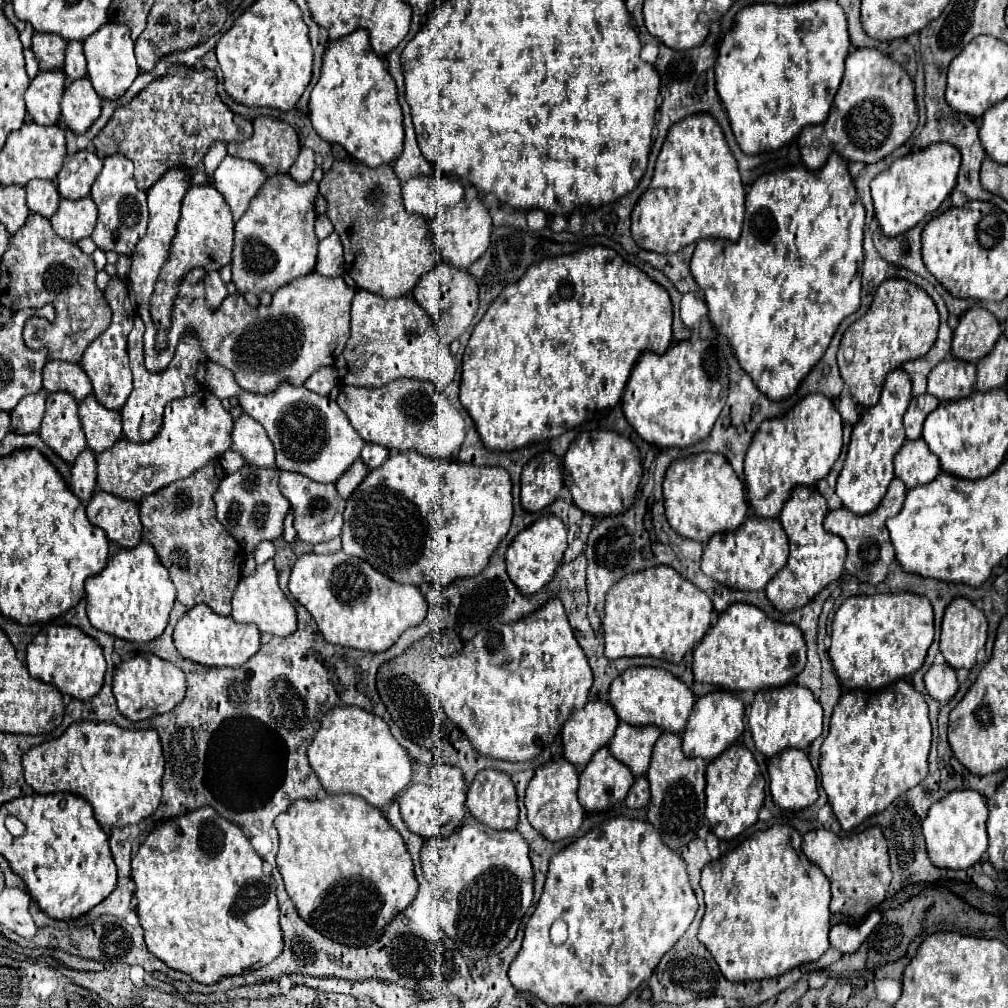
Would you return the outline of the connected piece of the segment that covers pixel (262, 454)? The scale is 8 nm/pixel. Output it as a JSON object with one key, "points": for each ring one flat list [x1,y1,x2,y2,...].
{"points":[[243,415,233,425,233,451,241,453,247,463,257,467,275,467,275,451,265,433,265,429,253,421,249,415]]}

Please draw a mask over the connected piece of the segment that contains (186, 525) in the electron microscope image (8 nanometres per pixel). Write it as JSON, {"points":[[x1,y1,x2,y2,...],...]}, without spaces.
{"points":[[213,459,205,467,191,473,191,477,179,479,167,487,159,489,157,493,143,497,139,503,139,517,143,523,143,541,147,541,149,545,155,547,159,561,167,567,171,581,175,585,175,591,177,591,177,601,183,603,187,609,191,609,199,603,205,603,215,613,229,615,231,613,231,597,233,597,233,591,241,577,241,563,243,563,245,553,239,547,239,543,223,529,223,525,215,517,213,493,217,491,223,475,225,475,225,471,223,471,219,459]]}

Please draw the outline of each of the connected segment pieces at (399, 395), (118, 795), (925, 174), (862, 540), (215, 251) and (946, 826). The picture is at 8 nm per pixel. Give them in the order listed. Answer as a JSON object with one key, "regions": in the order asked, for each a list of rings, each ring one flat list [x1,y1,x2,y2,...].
{"regions":[[[395,379,375,389,343,385,339,389,337,405,361,439,387,449,415,449,433,459,457,459,465,439,465,423,459,411,451,407,447,397,437,391,435,385,425,381]],[[79,721,53,741,41,743,23,755,25,781,39,795,73,793,93,805,103,827,125,827,149,817,161,801,163,753,153,729,127,731,113,723]],[[935,143,893,161,889,169,871,181,875,219,879,221,881,231,895,237,915,227,925,215,935,213,955,187,959,165,961,153,949,143]],[[893,479,891,485,889,485,889,489,887,489,887,495,879,503,879,507,875,511,871,511,869,515,863,515,863,517,857,515,855,517,855,513,847,511,845,507,829,511,829,515,825,517,825,529,829,533,833,533,833,535,839,535,845,541,845,545,847,545,845,571,849,575,857,577,859,581,873,583,873,585,881,583,887,577,887,569,889,569,889,563,895,559,895,551,893,551,889,529,887,529,885,521,901,511,905,495,907,495,905,483,901,479]],[[211,185,191,187,181,203,181,217,177,223,177,231,173,243,169,247,167,263,163,265,163,273,155,285,155,293,151,295,151,319,157,325,157,350,161,351,167,346,167,329,171,327,171,309,175,305,175,297,179,295,179,281,195,269,201,267,205,273,217,271,231,261,233,251,233,217,231,209,225,203,223,195]],[[971,789,955,791,933,803,923,821,923,837,929,861,939,869,969,869,987,851,987,803,981,793]]]}

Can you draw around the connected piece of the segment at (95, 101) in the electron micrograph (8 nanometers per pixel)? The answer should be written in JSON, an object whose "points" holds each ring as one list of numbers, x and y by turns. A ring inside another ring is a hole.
{"points":[[87,77,73,81,61,101,61,119,73,133,85,133,101,115,101,99]]}

